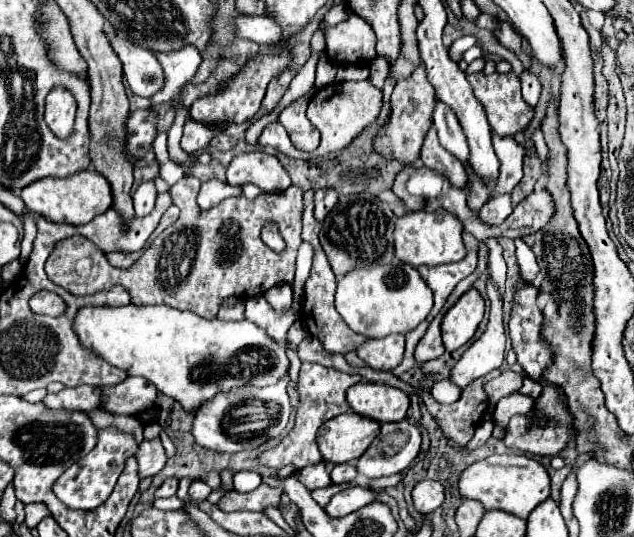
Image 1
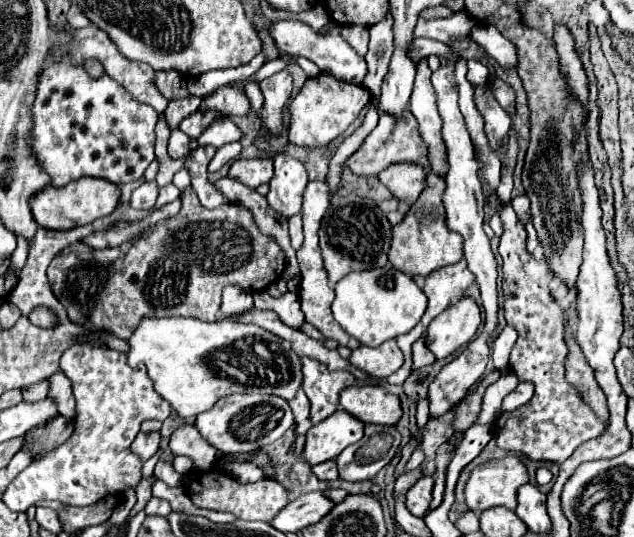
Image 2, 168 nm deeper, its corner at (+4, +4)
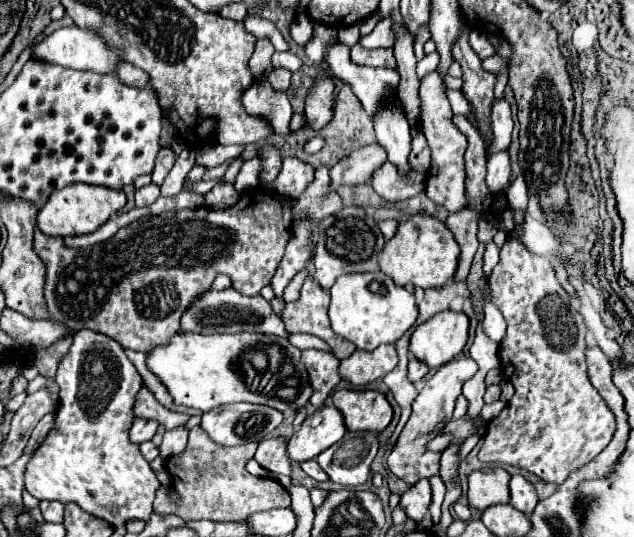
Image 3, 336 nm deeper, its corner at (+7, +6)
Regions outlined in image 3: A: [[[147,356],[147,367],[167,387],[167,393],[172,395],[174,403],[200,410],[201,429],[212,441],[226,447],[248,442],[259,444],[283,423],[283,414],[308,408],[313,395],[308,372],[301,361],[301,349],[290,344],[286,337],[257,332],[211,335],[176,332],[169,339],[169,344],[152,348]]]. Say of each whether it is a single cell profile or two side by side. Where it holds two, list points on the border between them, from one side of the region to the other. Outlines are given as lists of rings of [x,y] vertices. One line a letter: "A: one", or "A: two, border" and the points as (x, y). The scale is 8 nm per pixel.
A: two, border (202, 413), (223, 404), (239, 401), (271, 406), (283, 413)

